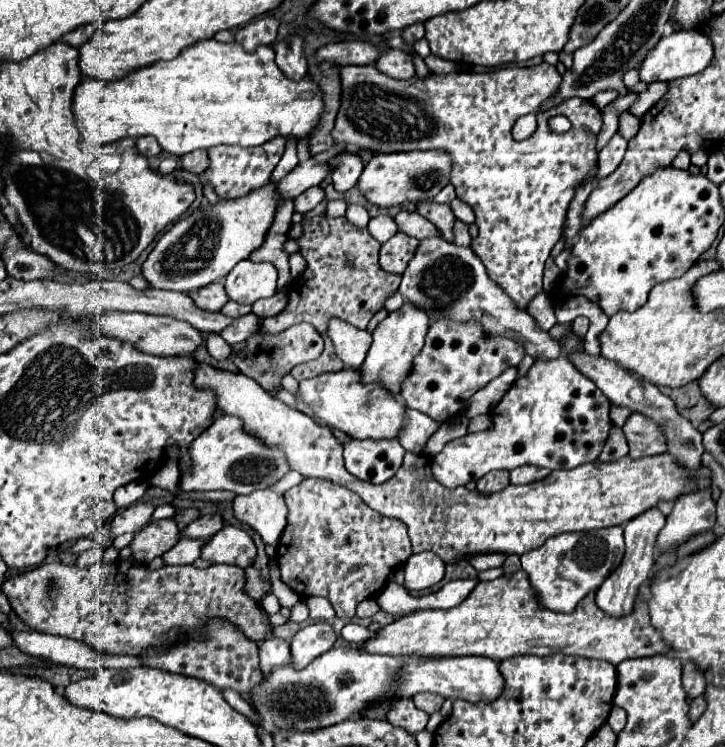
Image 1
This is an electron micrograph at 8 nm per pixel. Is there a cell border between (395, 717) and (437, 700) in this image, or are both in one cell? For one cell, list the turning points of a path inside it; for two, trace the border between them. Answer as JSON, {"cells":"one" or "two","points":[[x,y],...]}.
{"cells":"two","points":[[413,698],[415,705],[419,709],[421,709],[421,711],[425,711],[425,713],[428,713],[430,715]]}

